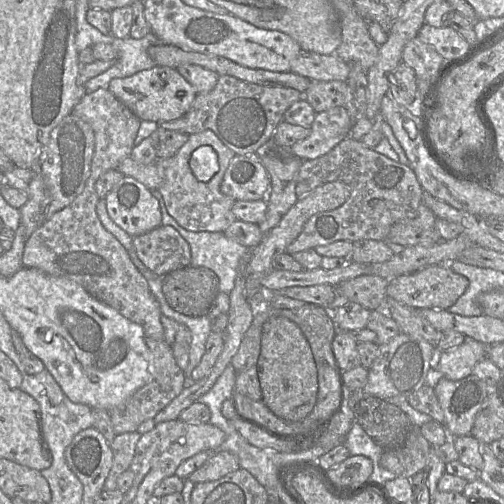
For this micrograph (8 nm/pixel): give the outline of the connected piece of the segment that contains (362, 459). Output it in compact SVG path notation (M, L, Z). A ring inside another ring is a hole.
M362 455L349 456L327 470L330 483L341 492L350 492L368 483L372 471L371 460Z

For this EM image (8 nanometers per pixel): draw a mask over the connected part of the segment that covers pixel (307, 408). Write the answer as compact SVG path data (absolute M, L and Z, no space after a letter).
M271 315L265 322L257 372L262 401L276 416L289 422L299 422L312 412L318 394L317 367L309 342L293 321Z

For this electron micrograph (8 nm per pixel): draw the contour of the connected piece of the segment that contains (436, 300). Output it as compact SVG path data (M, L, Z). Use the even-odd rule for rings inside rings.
M449 264L431 265L414 273L390 279L386 296L389 300L415 309L447 310L463 295L468 285L468 279L454 272Z

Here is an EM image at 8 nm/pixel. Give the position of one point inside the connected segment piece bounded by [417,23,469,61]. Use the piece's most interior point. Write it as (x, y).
(450, 45)

